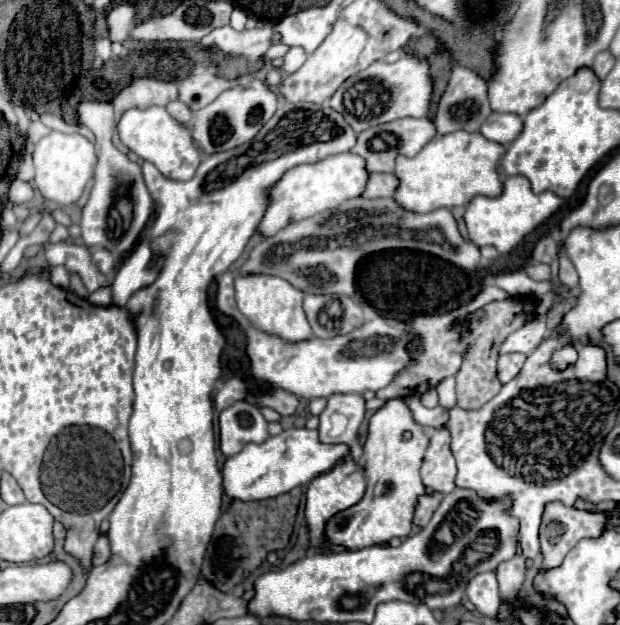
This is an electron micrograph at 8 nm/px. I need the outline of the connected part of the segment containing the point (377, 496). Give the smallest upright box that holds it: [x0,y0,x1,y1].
[326,400,430,550]

